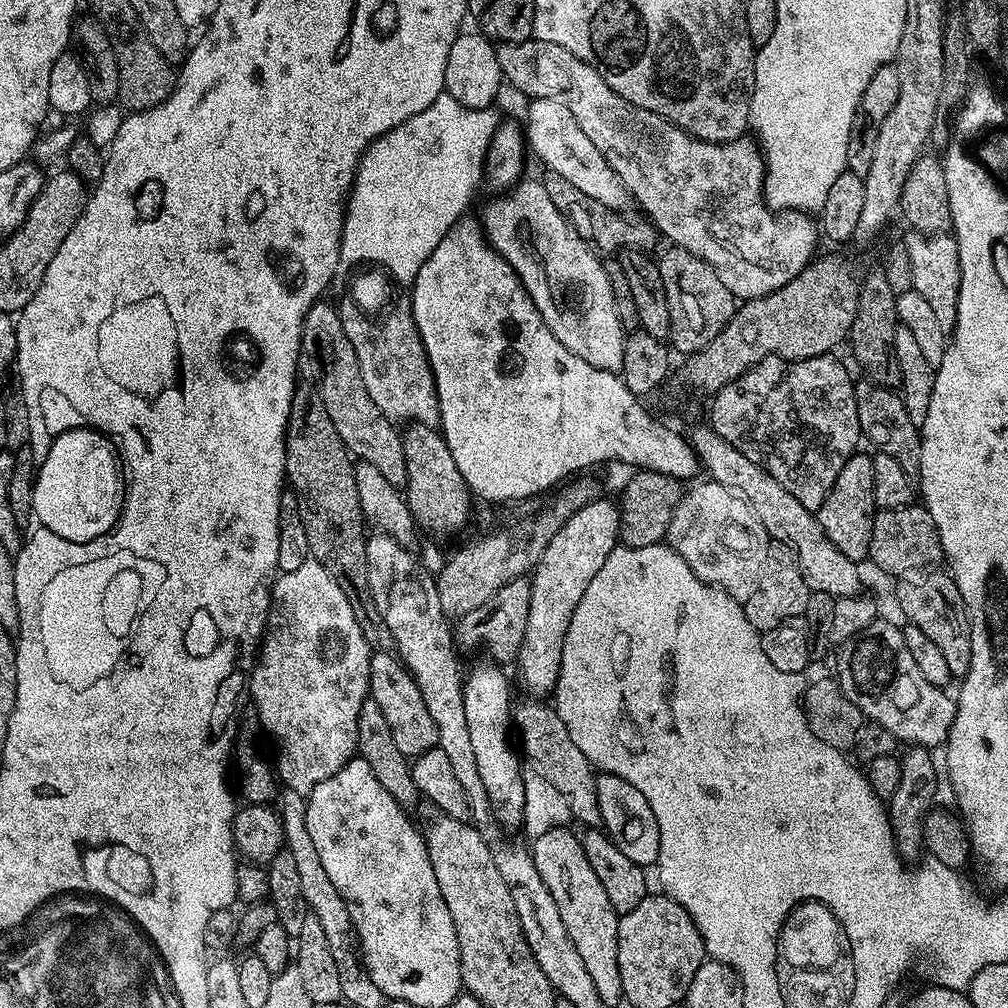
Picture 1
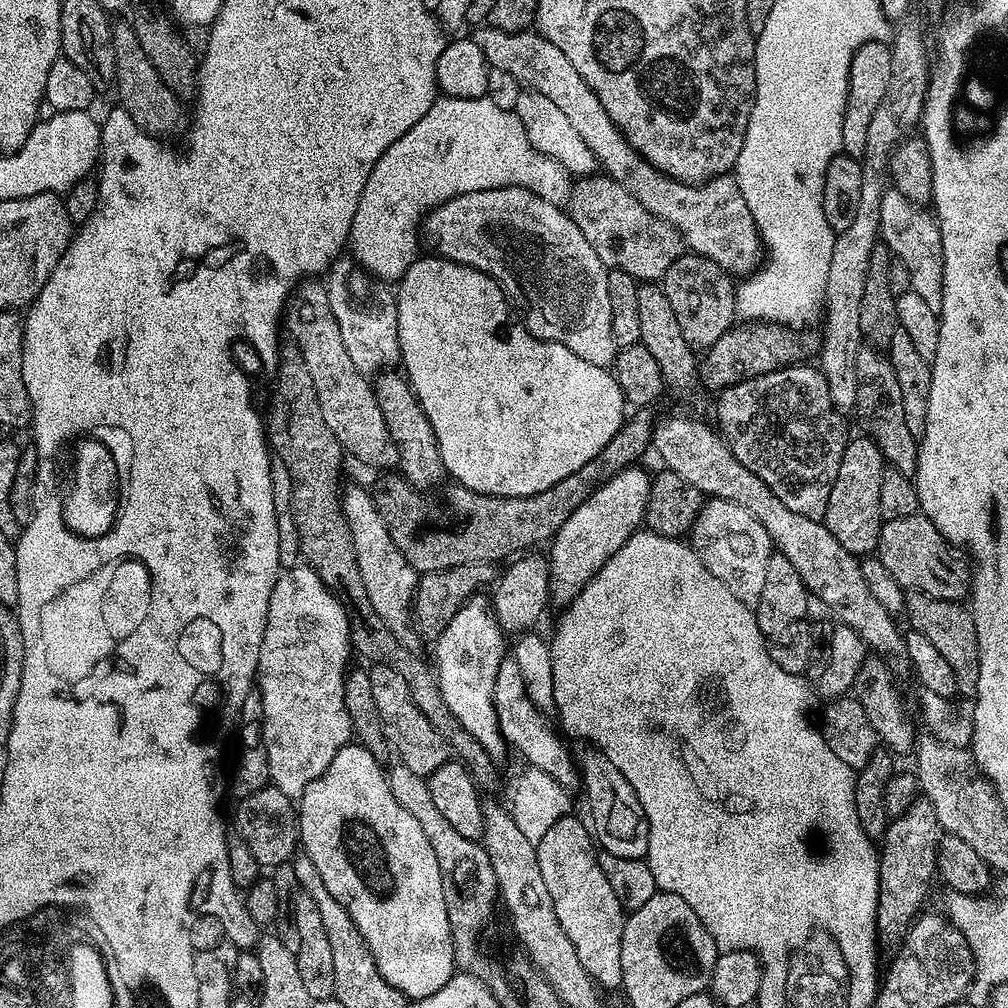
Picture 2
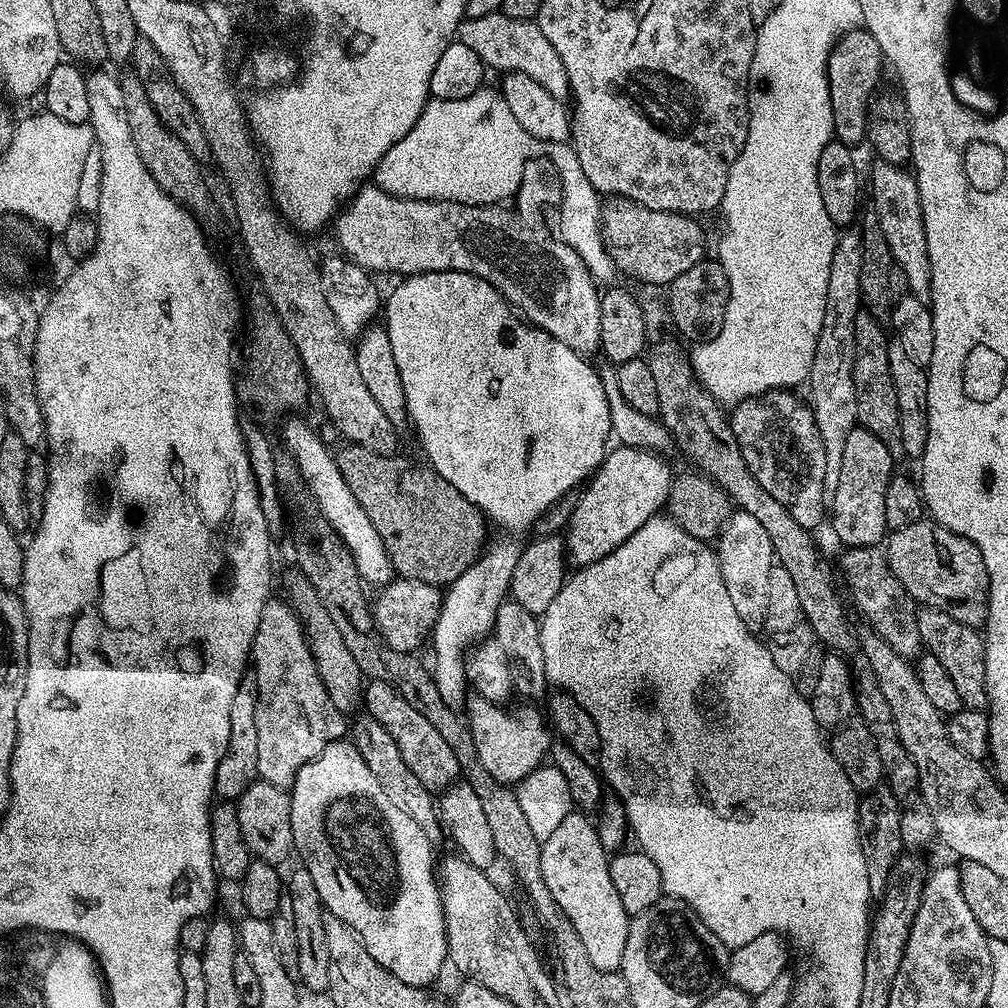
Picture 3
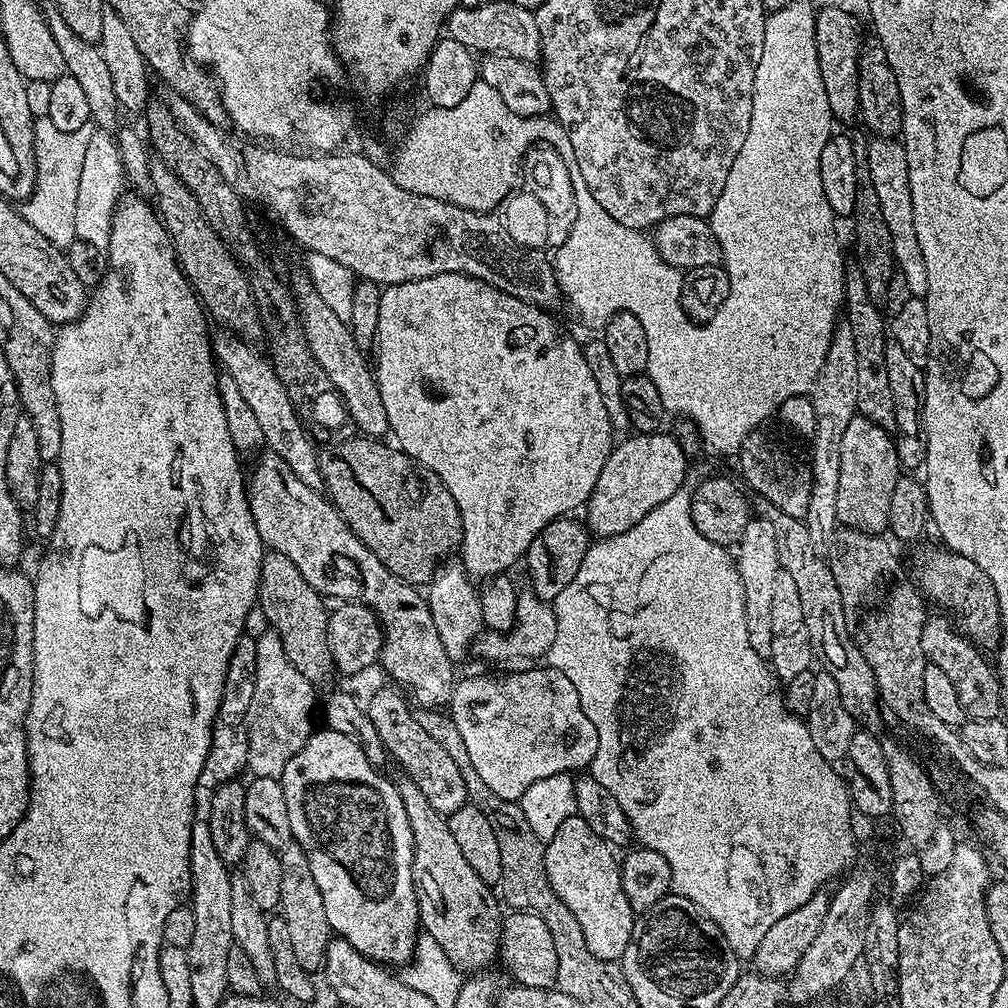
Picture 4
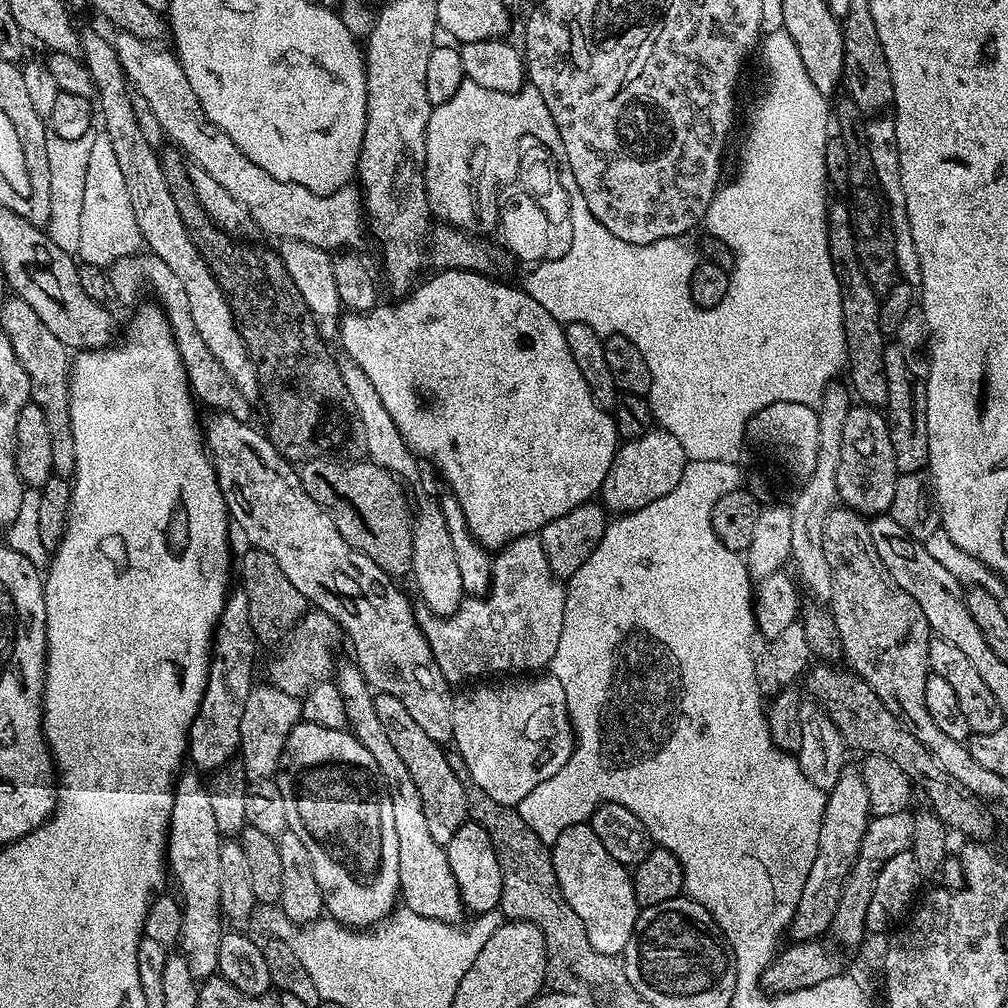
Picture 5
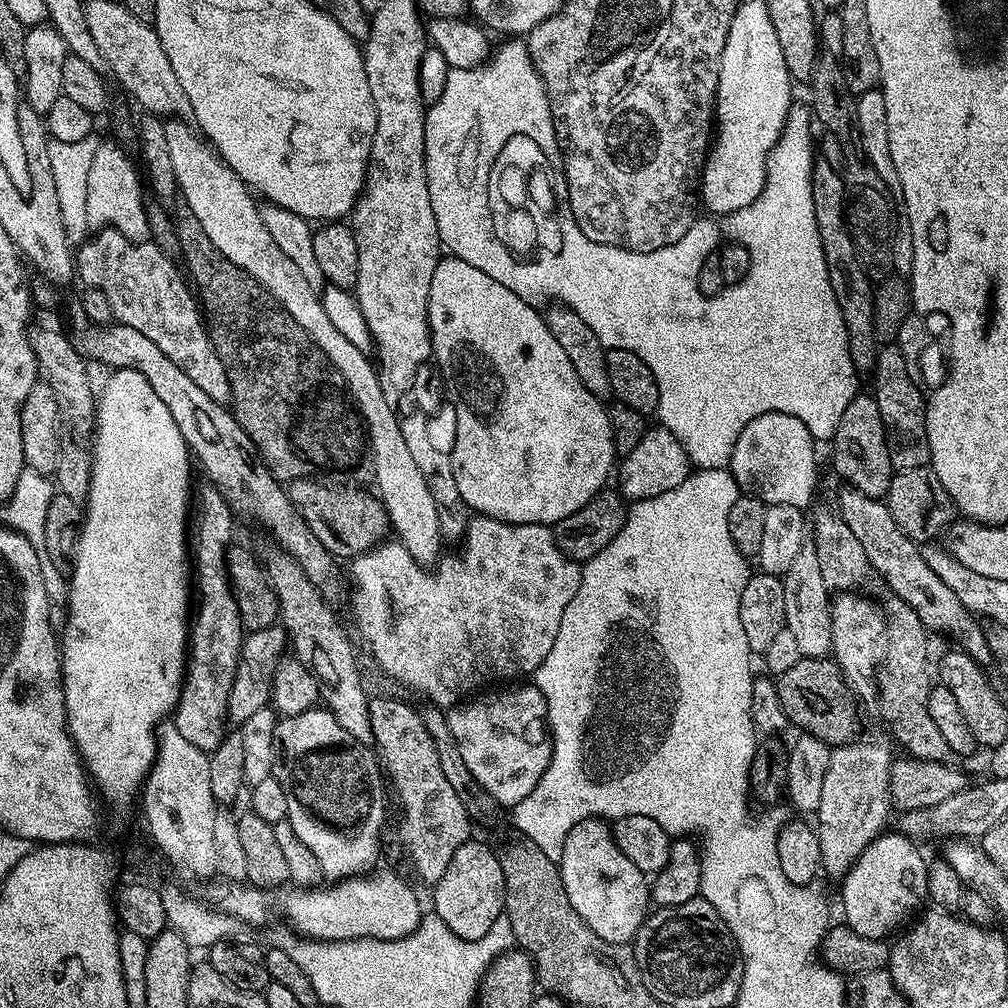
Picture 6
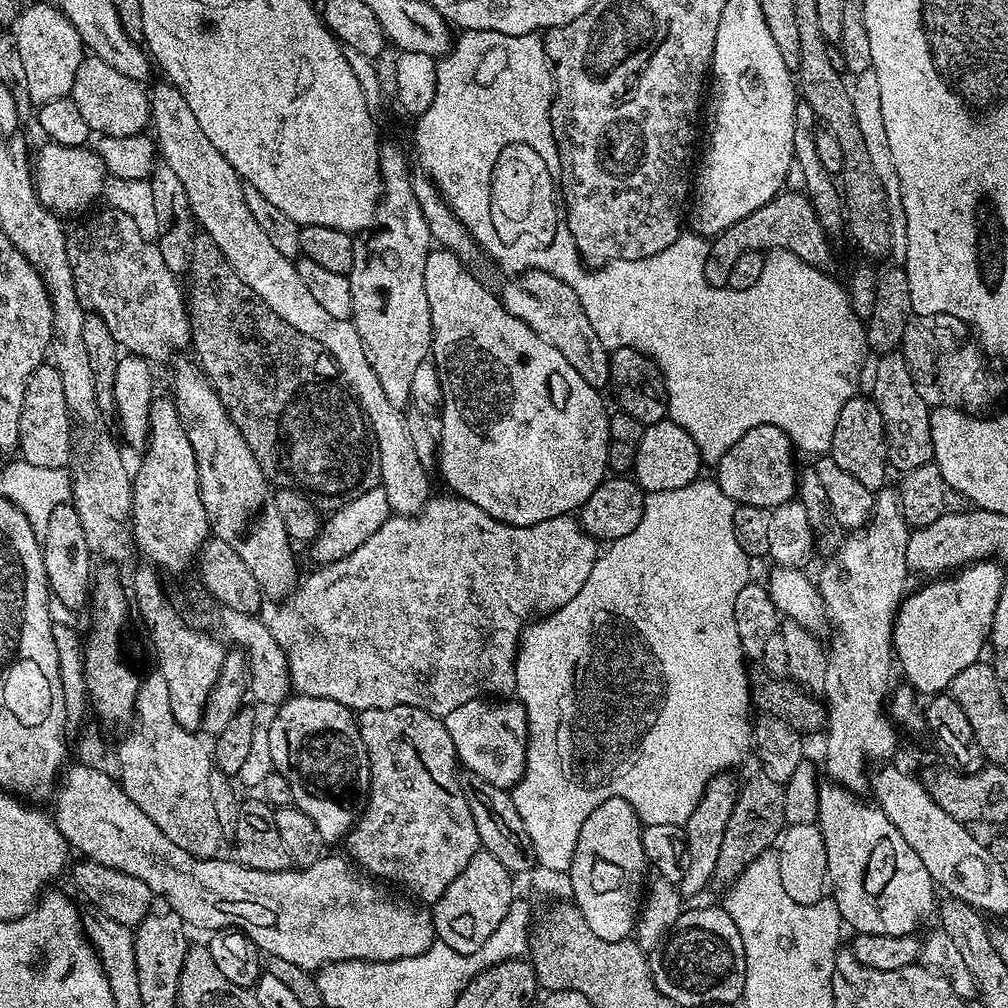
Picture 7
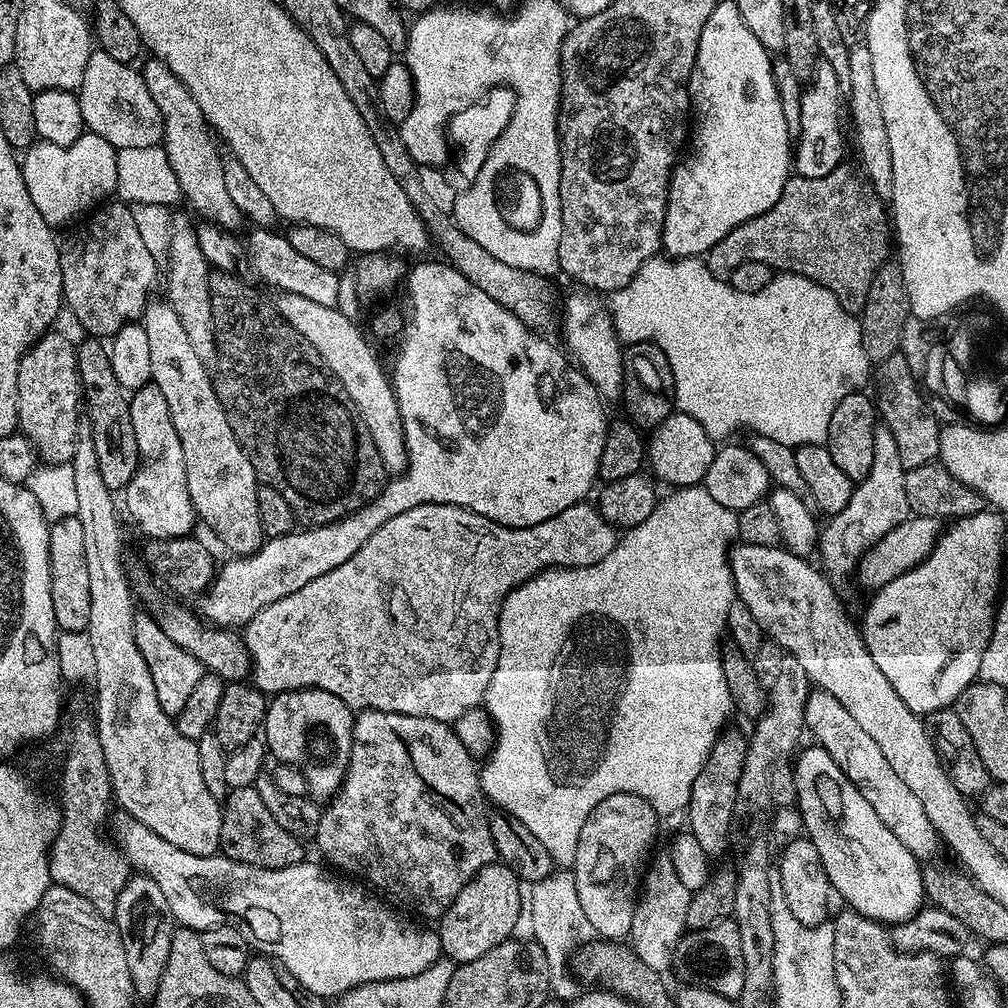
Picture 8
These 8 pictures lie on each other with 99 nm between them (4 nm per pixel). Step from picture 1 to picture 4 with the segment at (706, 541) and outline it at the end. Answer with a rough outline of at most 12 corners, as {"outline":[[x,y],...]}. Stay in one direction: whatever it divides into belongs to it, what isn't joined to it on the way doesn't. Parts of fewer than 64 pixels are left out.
{"outline":[[774,526],[742,530],[734,559],[746,630],[766,658],[774,582],[781,572]]}

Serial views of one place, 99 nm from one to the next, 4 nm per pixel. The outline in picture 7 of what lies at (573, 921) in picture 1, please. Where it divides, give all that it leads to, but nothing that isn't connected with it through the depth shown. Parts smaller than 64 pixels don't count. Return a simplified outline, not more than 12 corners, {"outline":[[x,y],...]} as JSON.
{"outline":[[638,809],[582,822],[571,899],[598,938],[633,935],[646,888]]}

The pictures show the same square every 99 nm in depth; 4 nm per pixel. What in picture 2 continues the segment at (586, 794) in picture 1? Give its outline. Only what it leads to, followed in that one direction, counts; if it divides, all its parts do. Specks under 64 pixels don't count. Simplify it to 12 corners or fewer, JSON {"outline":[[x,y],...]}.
{"outline":[[516,660],[494,678],[494,710],[509,749],[517,748],[572,794],[577,764],[530,702]]}

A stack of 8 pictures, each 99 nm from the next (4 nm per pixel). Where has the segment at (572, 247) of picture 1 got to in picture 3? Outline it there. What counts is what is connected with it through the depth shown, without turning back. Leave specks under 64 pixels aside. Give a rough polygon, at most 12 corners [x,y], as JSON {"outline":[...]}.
{"outline":[[368,182],[334,217],[369,273],[472,272],[527,323],[600,352],[601,289],[503,207]]}

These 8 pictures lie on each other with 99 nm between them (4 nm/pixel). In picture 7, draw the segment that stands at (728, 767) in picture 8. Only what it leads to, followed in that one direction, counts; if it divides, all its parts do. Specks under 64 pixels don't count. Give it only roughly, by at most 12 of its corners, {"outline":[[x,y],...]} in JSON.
{"outline":[[712,779],[683,825],[681,897],[711,885],[738,780]]}

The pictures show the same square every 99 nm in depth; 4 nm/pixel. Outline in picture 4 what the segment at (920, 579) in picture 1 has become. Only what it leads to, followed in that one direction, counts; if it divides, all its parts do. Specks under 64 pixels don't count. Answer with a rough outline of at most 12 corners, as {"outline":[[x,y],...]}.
{"outline":[[929,615],[922,654],[954,682],[969,720],[995,720],[995,667],[947,615]]}

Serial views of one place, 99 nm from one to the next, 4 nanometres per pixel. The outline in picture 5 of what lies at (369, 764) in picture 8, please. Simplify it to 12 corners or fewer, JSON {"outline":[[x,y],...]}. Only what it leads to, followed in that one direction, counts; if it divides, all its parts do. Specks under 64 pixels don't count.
{"outline":[[398,698],[374,702],[426,810],[430,838],[447,846],[469,819],[448,752]]}

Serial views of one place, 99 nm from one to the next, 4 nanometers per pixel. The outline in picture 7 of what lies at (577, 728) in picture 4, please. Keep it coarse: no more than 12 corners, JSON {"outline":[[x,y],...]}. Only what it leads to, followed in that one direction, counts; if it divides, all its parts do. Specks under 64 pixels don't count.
{"outline":[[462,702],[442,719],[467,771],[511,790],[524,777],[526,710]]}

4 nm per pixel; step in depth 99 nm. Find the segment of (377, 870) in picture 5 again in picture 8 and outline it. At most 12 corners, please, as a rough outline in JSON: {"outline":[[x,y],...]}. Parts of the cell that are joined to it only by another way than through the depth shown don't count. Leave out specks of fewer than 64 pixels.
{"outline":[[317,688],[275,693],[262,739],[328,802],[350,766],[353,709]]}

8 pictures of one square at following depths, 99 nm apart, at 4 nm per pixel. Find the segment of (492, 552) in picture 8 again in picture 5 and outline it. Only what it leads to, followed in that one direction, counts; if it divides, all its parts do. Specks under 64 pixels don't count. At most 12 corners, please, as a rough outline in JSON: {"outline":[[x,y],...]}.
{"outline":[[539,535],[491,557],[487,595],[420,629],[453,686],[536,674],[565,585]]}

